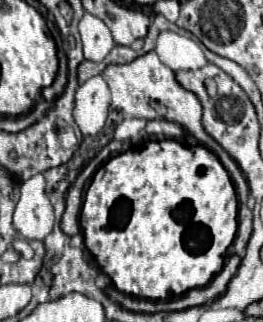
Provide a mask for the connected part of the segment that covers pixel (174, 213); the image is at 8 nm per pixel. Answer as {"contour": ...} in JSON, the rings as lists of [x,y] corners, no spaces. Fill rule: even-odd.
{"contour":[[[162,139],[146,143],[144,149],[120,153],[96,171],[84,195],[80,225],[86,249],[118,291],[166,301],[194,287],[204,287],[222,269],[226,251],[236,235],[236,213],[238,201],[234,185],[216,155],[204,145],[188,147],[176,139]],[[114,207],[130,207],[130,215],[124,217],[126,227],[122,221],[110,223],[110,209]]]}

